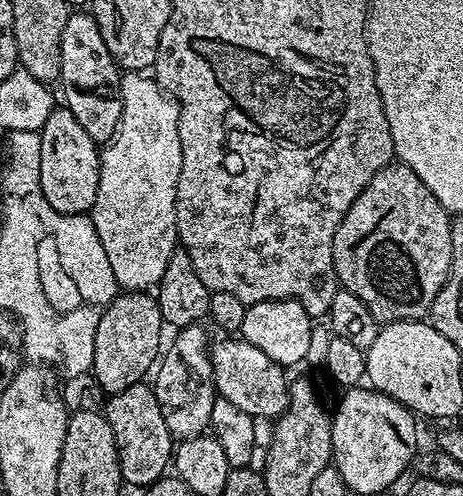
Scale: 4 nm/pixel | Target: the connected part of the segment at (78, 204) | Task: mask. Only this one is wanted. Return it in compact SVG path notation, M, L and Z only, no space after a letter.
M66 105L56 106L45 121L42 131L39 132L41 141L41 193L45 193L45 201L57 209L57 213L66 215L87 215L91 206L97 201L97 181L99 180L99 152L100 148L81 129L81 124L77 122L77 117L69 113Z

